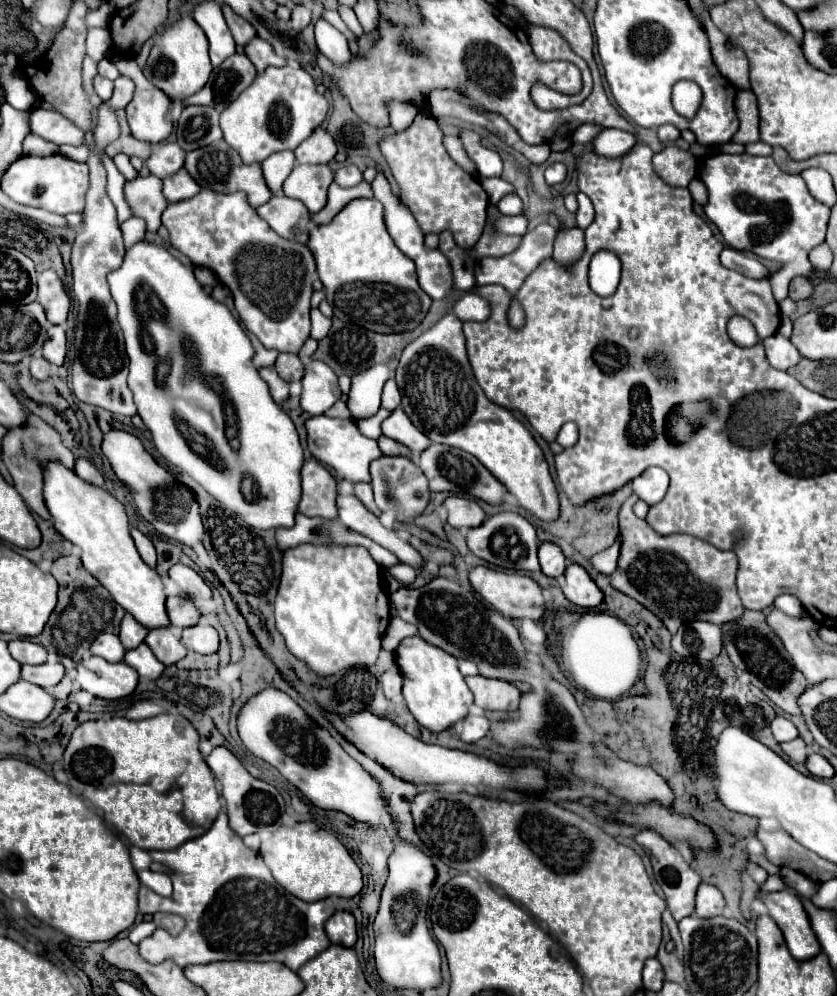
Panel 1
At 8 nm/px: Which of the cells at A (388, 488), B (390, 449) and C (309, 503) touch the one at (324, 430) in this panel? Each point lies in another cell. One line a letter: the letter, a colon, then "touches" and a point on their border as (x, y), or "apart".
A: touches (369, 467)
B: touches (379, 447)
C: touches (326, 467)

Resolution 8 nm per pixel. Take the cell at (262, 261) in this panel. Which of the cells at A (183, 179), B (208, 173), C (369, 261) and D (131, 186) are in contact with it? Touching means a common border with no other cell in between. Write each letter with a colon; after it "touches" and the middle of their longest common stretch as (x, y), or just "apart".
A: touches (184, 199)
B: touches (232, 192)
C: touches (313, 258)
D: touches (162, 213)

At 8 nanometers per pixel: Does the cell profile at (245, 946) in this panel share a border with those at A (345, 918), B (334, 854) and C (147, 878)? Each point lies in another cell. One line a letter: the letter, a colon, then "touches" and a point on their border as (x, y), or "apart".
A: touches (324, 927)
B: touches (289, 891)
C: touches (159, 893)

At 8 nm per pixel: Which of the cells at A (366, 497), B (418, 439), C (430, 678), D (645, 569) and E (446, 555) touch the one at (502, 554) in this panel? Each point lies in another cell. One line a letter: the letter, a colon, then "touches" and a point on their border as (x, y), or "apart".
A: apart
B: apart
C: apart
D: apart
E: apart

